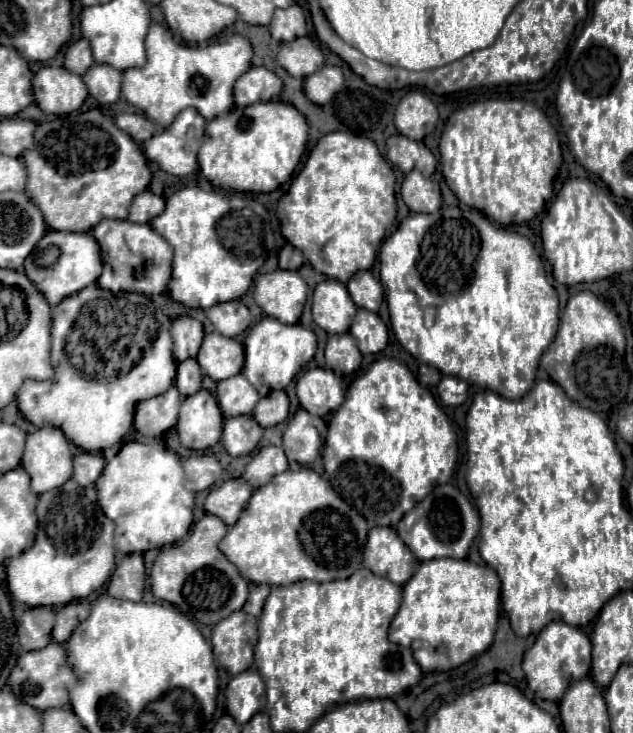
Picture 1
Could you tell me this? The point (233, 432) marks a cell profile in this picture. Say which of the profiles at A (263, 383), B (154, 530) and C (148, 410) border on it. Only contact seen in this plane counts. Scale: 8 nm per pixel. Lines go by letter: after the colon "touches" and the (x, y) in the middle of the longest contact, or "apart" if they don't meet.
A: apart
B: apart
C: apart

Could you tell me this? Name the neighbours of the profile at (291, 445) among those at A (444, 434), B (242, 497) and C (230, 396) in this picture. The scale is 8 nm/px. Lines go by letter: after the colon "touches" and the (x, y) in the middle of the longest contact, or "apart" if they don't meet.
A: touches (321, 448)
B: apart
C: apart

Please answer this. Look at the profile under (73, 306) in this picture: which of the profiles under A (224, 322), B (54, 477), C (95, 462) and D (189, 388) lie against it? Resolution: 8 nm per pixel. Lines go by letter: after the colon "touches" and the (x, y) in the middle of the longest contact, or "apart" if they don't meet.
A: apart
B: touches (57, 428)
C: touches (92, 451)
D: touches (175, 373)

